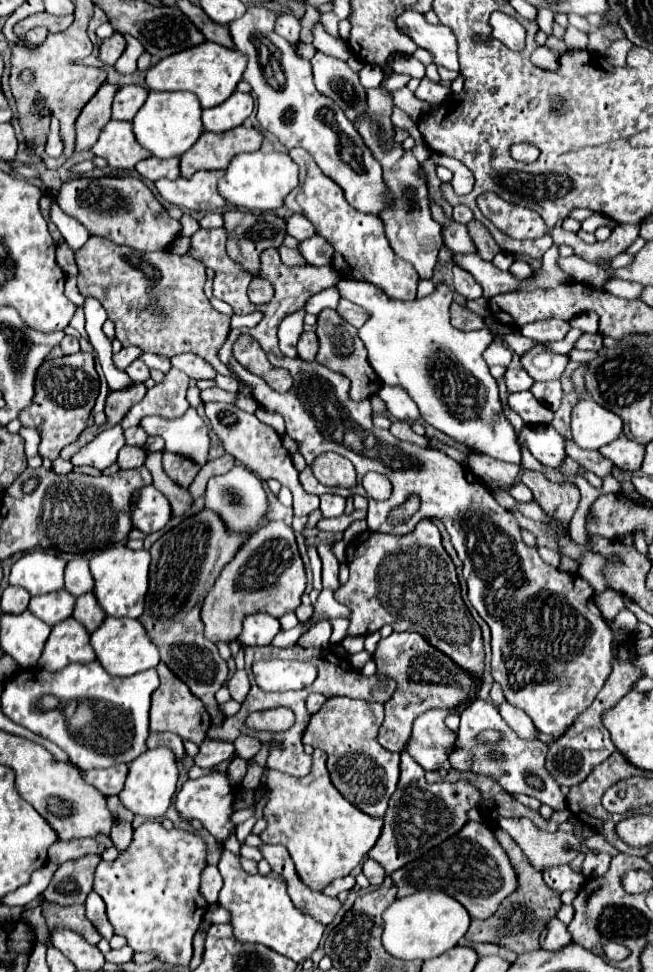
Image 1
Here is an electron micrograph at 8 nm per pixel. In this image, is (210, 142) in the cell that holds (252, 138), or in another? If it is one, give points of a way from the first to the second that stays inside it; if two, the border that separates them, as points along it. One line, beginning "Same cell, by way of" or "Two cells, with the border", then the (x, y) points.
Same cell, by way of (232, 140)

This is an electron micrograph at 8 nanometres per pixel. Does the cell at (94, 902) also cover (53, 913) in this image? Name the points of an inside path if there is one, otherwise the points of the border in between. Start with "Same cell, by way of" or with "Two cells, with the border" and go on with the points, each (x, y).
Two cells, with the border (85, 904), (86, 917), (103, 938)

